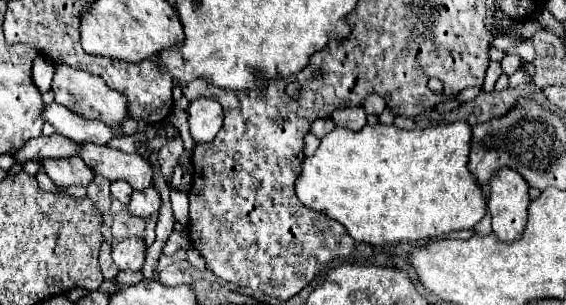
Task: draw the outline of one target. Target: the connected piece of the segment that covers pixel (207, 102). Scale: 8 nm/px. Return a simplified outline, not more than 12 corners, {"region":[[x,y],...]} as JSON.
{"region":[[214,98],[190,102],[194,142],[212,142],[224,112]]}

